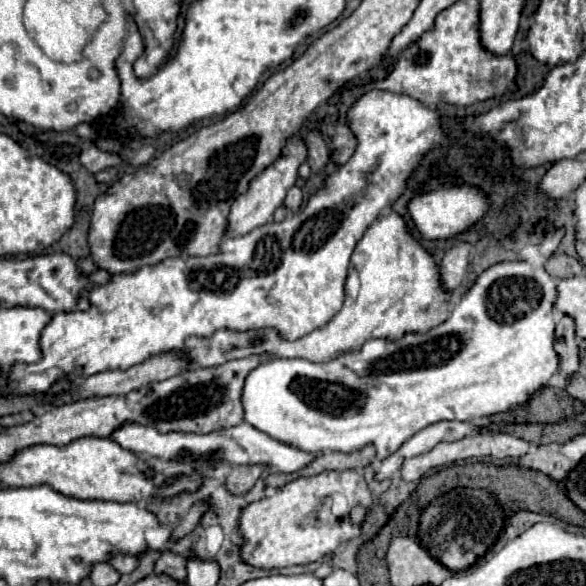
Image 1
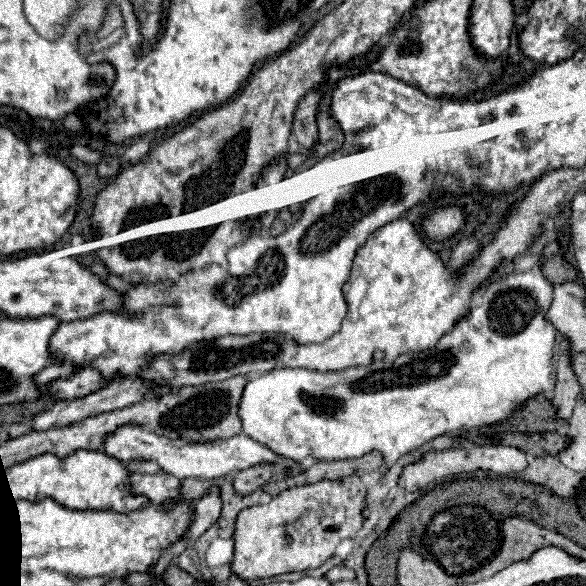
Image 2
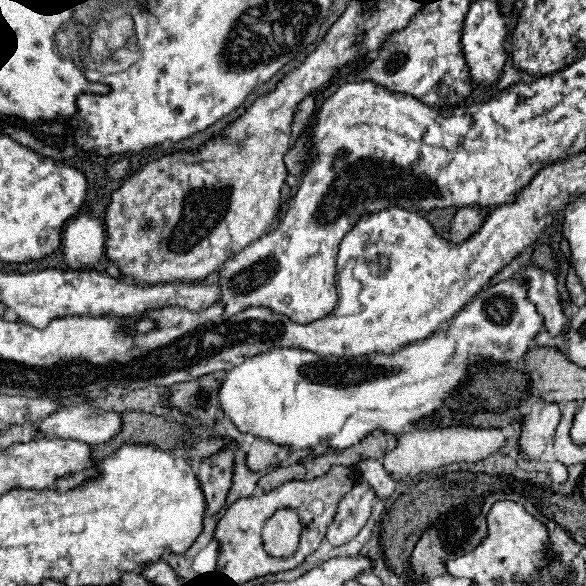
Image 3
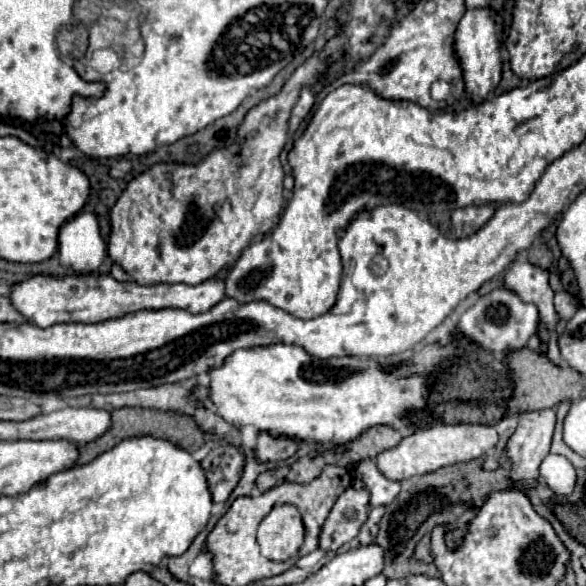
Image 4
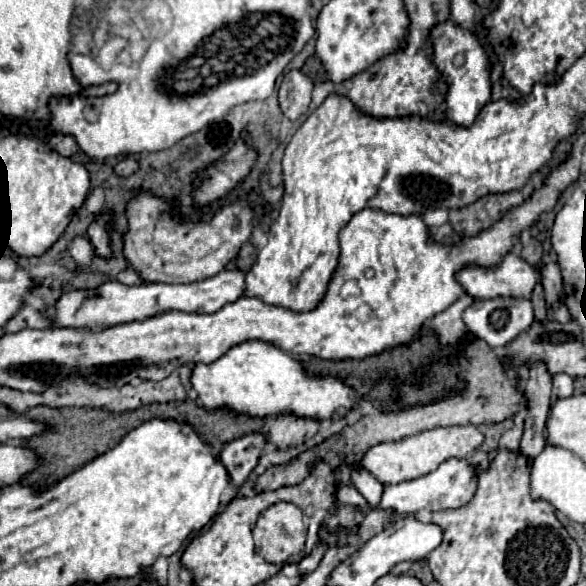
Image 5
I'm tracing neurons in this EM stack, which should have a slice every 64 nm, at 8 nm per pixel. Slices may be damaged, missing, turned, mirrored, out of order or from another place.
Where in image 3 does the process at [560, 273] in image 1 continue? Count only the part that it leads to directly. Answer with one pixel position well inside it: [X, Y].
[543, 256]

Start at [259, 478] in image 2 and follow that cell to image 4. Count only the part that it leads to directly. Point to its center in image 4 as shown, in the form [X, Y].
[269, 449]

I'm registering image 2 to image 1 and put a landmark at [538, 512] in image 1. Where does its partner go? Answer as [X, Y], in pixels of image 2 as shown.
[543, 526]

